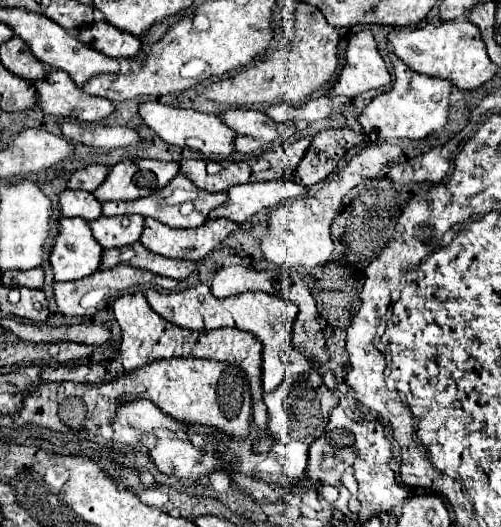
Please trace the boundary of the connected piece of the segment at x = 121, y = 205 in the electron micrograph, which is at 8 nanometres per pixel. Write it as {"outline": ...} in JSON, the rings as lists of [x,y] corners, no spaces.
{"outline":[[[179,174],[175,176],[175,180],[169,184],[169,188],[163,188],[159,192],[155,192],[153,196],[147,196],[147,198],[141,198],[141,200],[131,200],[131,202],[105,202],[103,204],[103,216],[125,216],[125,214],[141,214],[141,216],[151,216],[159,222],[165,222],[167,226],[173,226],[173,228],[197,228],[201,224],[205,224],[209,220],[209,212],[213,208],[217,208],[219,204],[225,202],[225,196],[227,192],[217,192],[217,194],[211,194],[211,192],[205,192],[205,190],[197,190],[197,200],[186,201],[182,204],[169,205],[161,201],[161,198],[167,198],[175,192],[175,188],[197,188],[185,174]]]}

